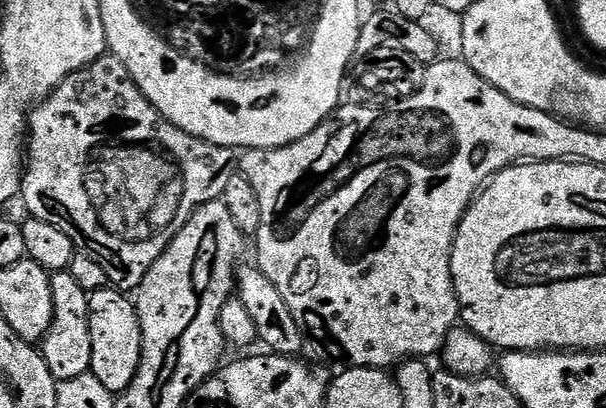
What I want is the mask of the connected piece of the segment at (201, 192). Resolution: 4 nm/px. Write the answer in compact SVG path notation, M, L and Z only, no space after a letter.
M106 55L104 57L100 57L98 61L92 61L89 65L84 65L82 69L79 71L75 71L71 74L67 79L63 79L63 83L59 86L51 96L45 98L44 101L41 102L40 105L36 106L28 114L27 117L27 164L23 169L23 180L21 182L21 192L20 196L22 198L25 197L25 205L29 208L27 211L29 217L38 217L39 219L43 219L47 223L51 223L55 227L59 227L64 231L64 233L72 235L78 242L81 241L86 245L87 248L90 249L91 252L94 253L95 256L98 257L99 260L102 261L103 264L109 268L109 277L114 286L122 291L135 291L141 284L143 283L143 279L147 275L147 271L151 271L151 267L155 264L158 259L161 258L167 251L167 247L170 243L175 239L175 235L179 235L179 231L183 231L183 227L189 221L189 217L193 213L193 210L197 209L201 205L206 205L208 201L215 201L221 198L224 198L225 192L227 191L227 183L231 183L231 179L235 176L238 176L239 173L239 153L236 149L228 149L227 147L223 147L222 145L216 145L215 143L207 143L202 139L202 137L193 137L190 133L185 133L184 130L179 127L175 127L172 125L167 118L160 113L157 108L151 104L151 102L146 99L143 95L143 91L136 82L133 80L133 75L131 71L127 69L124 63L120 61L115 56Z

